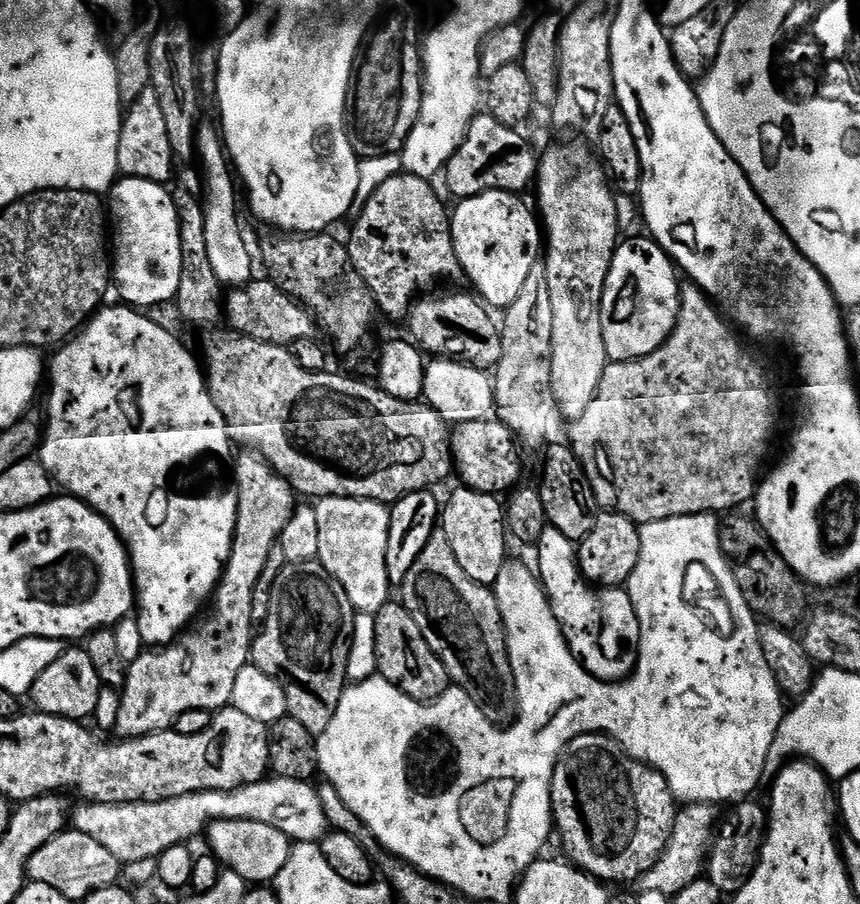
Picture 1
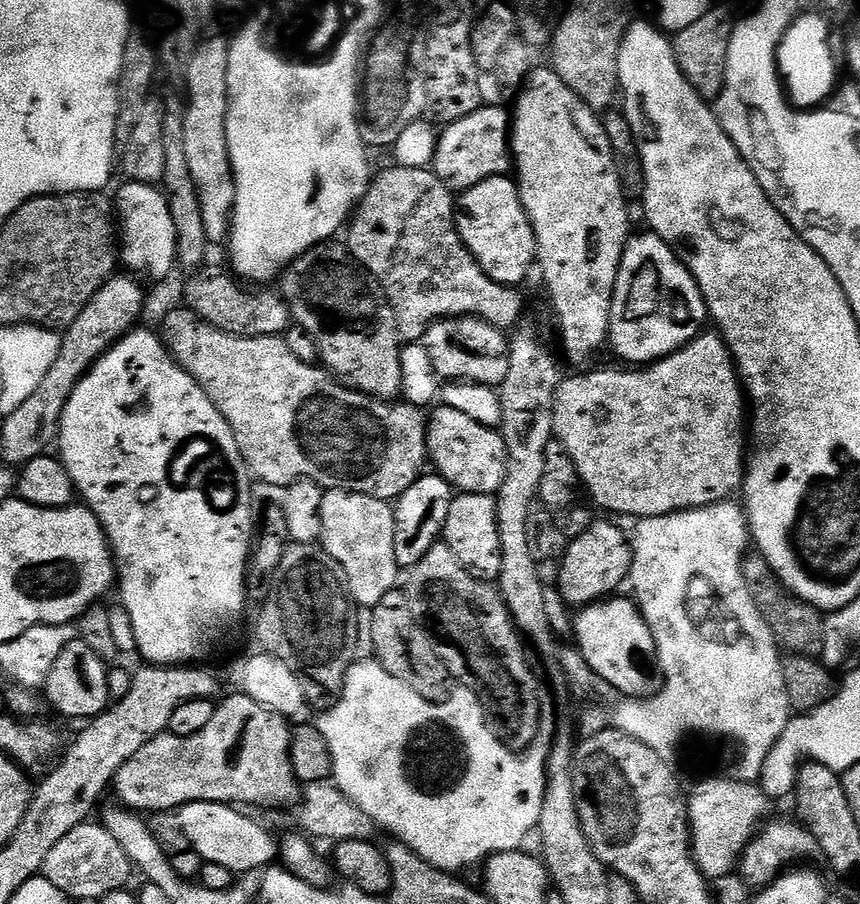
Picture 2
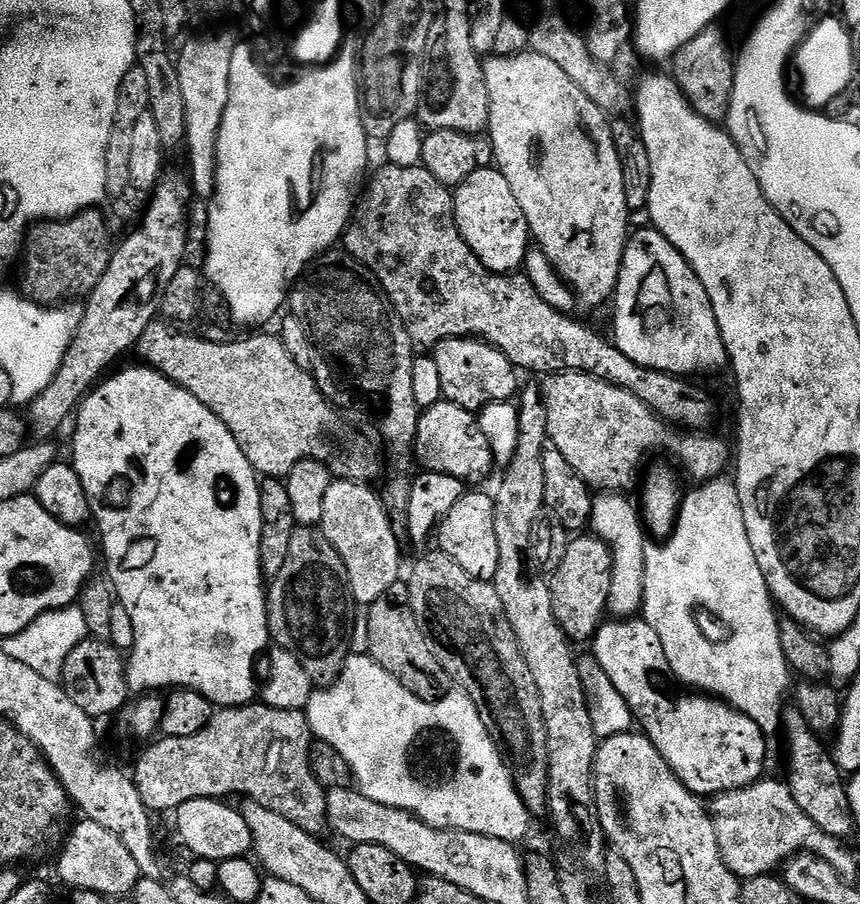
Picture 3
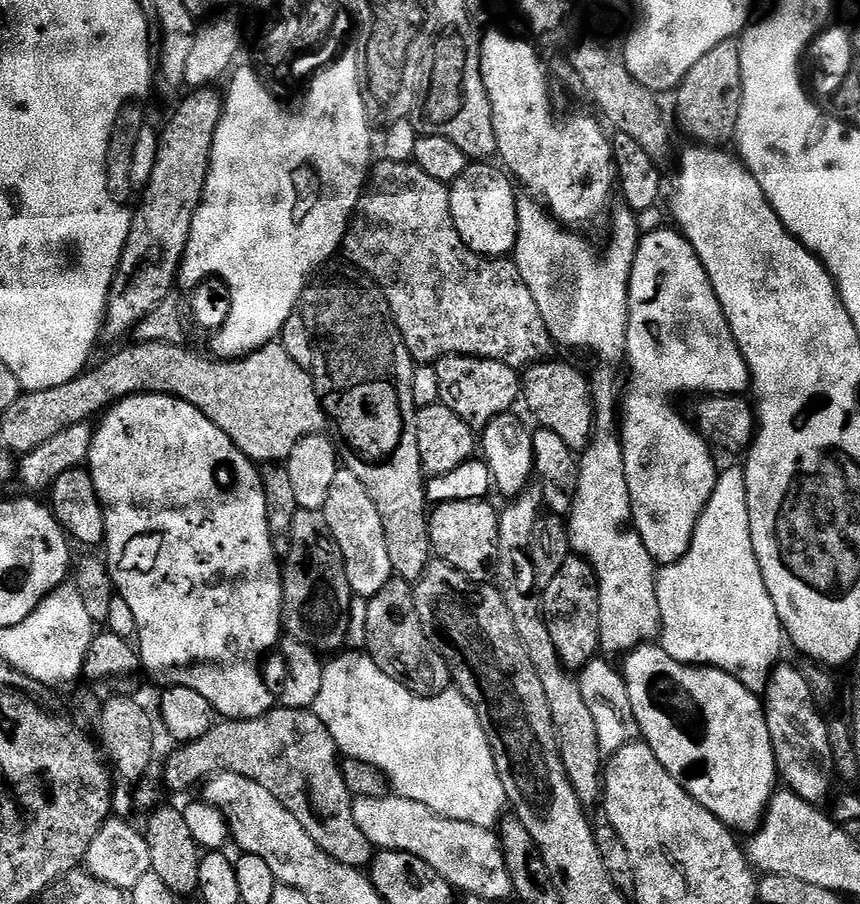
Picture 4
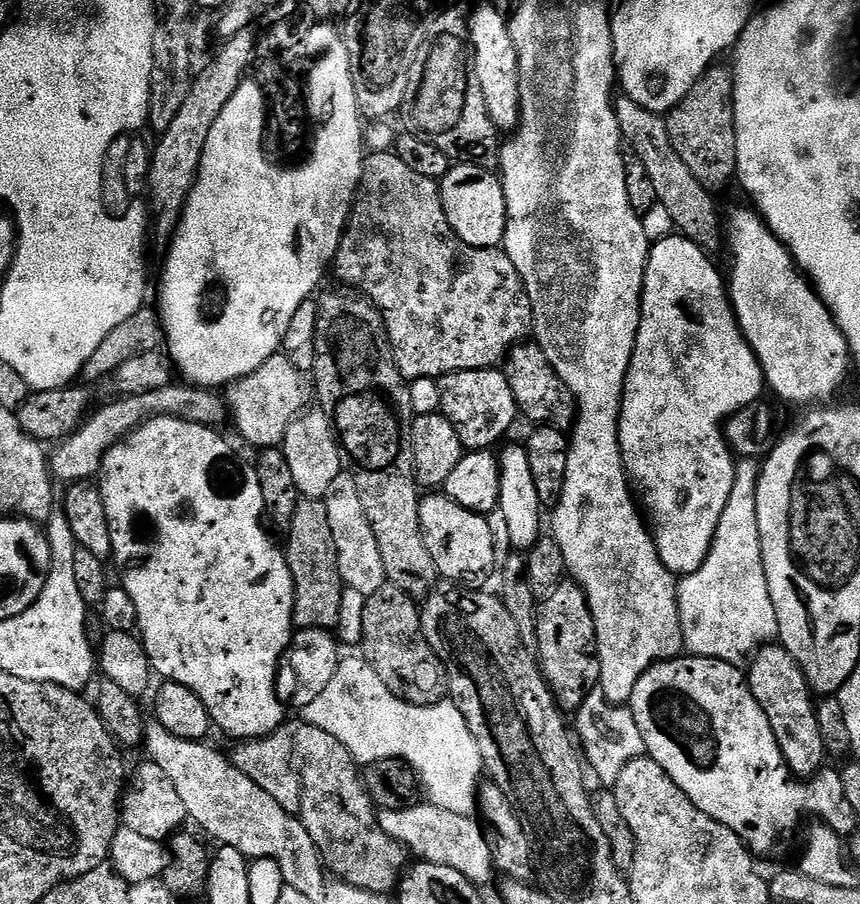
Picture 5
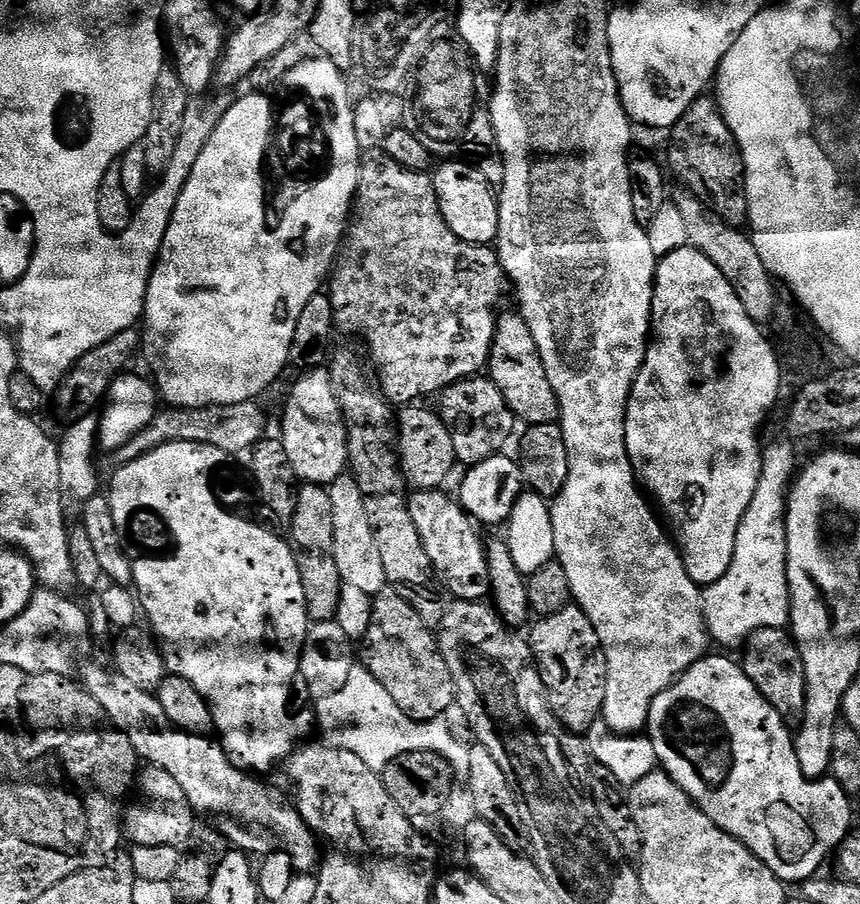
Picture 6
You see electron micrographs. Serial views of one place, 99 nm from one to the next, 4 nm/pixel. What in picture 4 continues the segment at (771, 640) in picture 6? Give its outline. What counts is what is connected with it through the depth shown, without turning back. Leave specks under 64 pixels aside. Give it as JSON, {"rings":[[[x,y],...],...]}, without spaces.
{"rings":[[[777,663],[762,693],[764,717],[770,726],[770,742],[776,755],[776,771],[783,787],[806,802],[820,806],[832,792],[836,767],[830,750],[825,713],[812,700],[812,687],[803,671],[792,664]]]}

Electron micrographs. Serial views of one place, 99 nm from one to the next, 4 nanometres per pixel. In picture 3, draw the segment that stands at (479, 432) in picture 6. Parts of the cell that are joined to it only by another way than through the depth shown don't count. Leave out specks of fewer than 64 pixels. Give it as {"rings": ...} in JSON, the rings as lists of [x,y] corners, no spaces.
{"rings":[[[455,336],[431,349],[430,357],[438,366],[443,399],[454,402],[454,406],[462,406],[478,414],[488,404],[502,404],[517,395],[516,365],[510,362],[510,358],[506,358],[506,354],[502,354],[500,348],[495,348],[485,340]]]}

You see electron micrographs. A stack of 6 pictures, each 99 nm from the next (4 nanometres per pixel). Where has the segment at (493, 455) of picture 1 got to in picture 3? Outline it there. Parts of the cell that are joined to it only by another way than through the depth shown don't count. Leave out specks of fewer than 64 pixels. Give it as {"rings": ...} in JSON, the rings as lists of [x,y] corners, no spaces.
{"rings":[[[445,399],[421,411],[414,456],[420,459],[419,467],[423,471],[450,474],[450,478],[465,482],[480,480],[494,469],[492,447],[486,434],[482,434],[477,413],[462,406],[454,406],[454,402]]]}

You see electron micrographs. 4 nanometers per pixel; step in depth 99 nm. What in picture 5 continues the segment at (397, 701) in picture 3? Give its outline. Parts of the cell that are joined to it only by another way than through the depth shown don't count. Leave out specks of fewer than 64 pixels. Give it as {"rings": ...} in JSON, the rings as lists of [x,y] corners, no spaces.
{"rings":[[[356,656],[341,659],[330,686],[303,708],[304,721],[318,726],[318,730],[326,730],[326,734],[334,734],[361,765],[375,760],[404,760],[412,765],[423,787],[425,784],[436,788],[434,802],[438,807],[450,810],[450,814],[475,817],[480,775],[484,776],[486,769],[478,742],[461,710],[451,702],[431,706],[408,704],[391,692],[367,660]]]}

